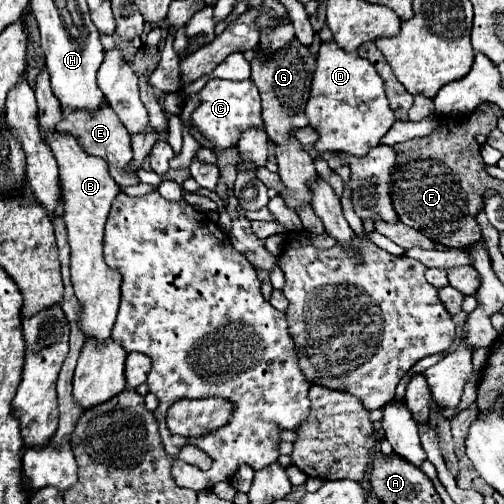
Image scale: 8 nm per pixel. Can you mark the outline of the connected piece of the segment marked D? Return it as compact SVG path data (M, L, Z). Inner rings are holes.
M336 42L320 46L306 116L308 126L318 132L318 140L312 144L316 152L350 152L354 156L366 156L378 146L396 120L374 66L356 52L340 50Z

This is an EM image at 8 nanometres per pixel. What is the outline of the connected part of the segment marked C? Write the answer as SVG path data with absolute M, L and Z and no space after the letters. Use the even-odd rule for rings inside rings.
M210 78L206 86L198 92L198 98L200 104L192 112L190 120L202 132L202 136L212 144L212 148L226 150L230 146L236 146L242 132L246 132L248 128L264 130L264 122L260 116L260 96L252 80L232 82L232 80Z

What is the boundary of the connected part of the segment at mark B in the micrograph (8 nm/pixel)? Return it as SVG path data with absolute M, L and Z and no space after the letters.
M38 128L40 136L50 146L58 168L60 168L60 190L62 190L62 204L64 204L64 222L68 230L68 244L70 244L70 272L72 272L72 286L74 294L80 302L80 316L78 328L84 336L96 342L106 342L110 338L118 304L120 304L120 284L122 276L118 270L108 268L102 258L102 238L104 238L104 224L108 218L108 210L120 186L112 180L108 172L108 164L104 160L84 154L78 142L64 134L64 132L46 132Z

